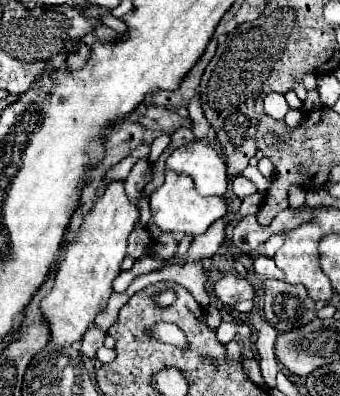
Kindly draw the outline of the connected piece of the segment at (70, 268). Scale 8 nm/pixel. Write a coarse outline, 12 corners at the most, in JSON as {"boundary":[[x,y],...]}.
{"boundary":[[106,182],[40,310],[70,346],[106,306],[140,218]]}

